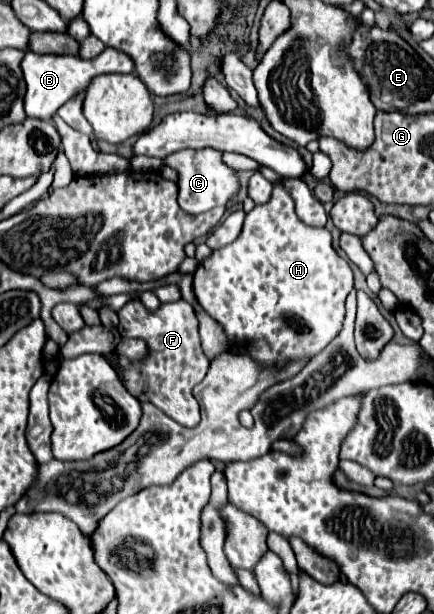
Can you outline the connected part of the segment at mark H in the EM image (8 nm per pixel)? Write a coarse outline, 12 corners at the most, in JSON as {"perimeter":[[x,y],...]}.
{"perimeter":[[274,186],[194,272],[274,370],[340,334],[352,268]]}

